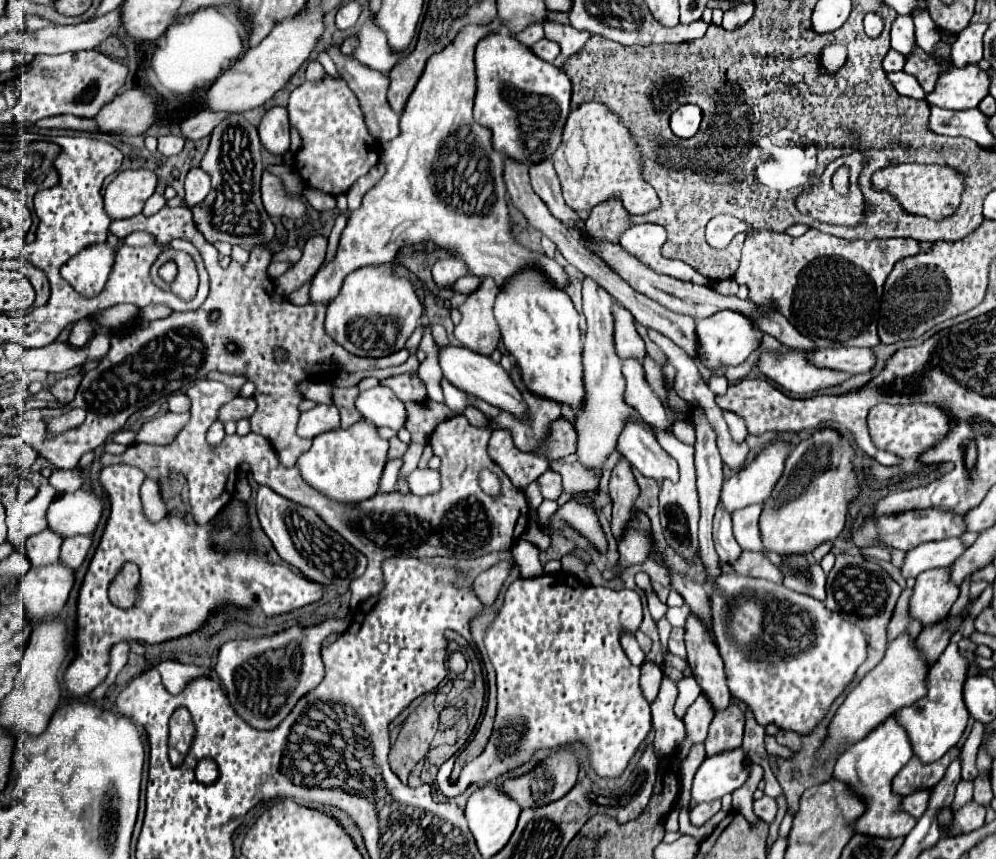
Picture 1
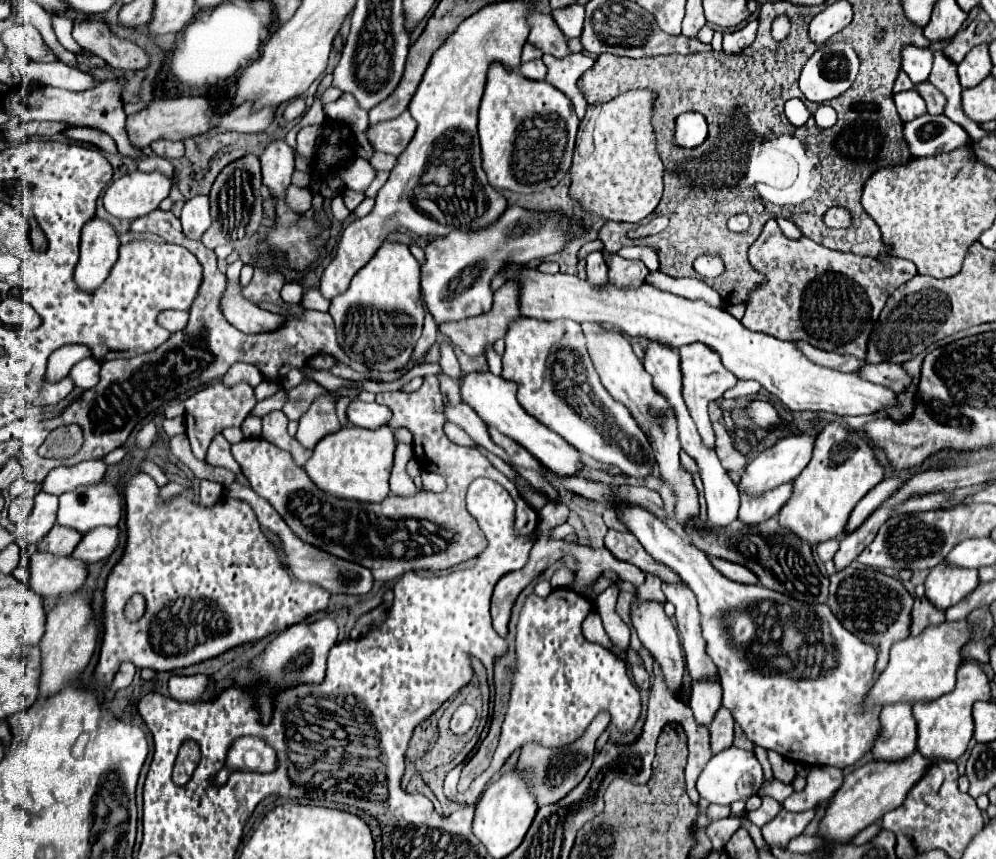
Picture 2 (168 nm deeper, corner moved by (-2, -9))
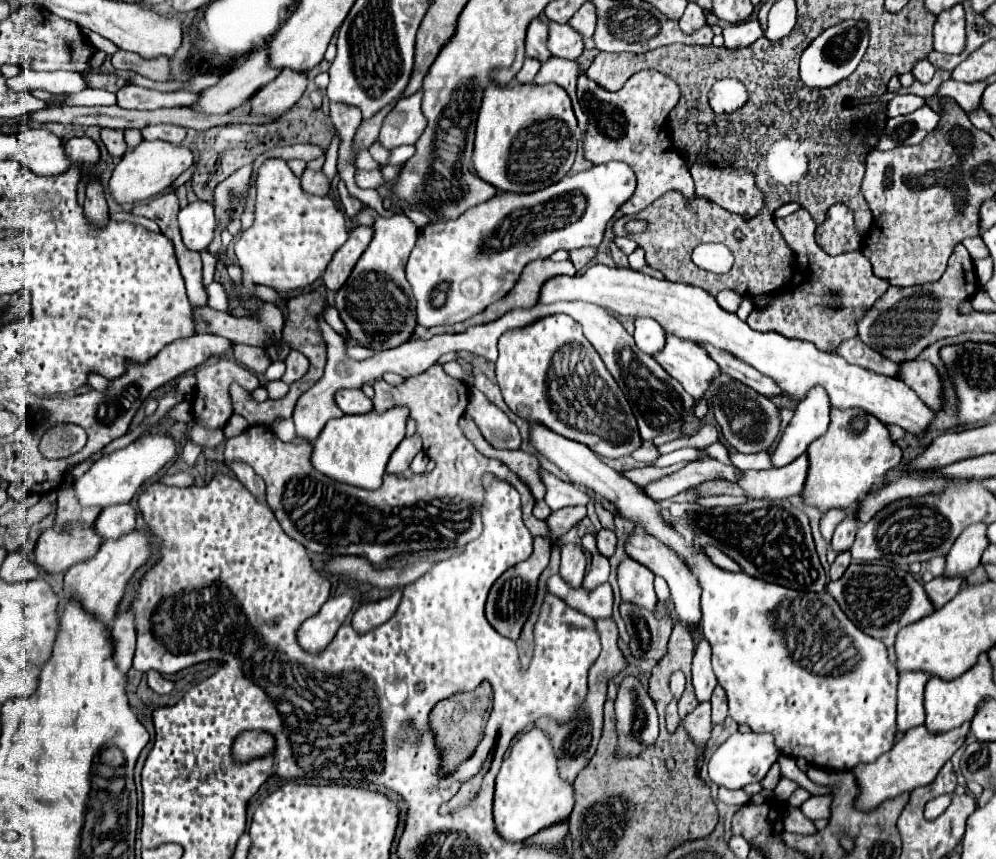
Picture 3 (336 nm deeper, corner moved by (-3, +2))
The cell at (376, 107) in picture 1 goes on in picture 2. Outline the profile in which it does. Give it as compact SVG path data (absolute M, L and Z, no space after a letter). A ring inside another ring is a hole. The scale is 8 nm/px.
M404 111L400 117L392 121L384 121L368 127L366 135L376 151L398 157L414 137L414 131L416 131L416 121L408 111Z

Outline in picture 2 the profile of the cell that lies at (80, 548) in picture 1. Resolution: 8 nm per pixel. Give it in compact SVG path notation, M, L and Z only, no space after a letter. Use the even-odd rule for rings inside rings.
M98 527L82 537L72 555L86 563L96 563L110 557L118 547L118 541L120 541L118 527Z

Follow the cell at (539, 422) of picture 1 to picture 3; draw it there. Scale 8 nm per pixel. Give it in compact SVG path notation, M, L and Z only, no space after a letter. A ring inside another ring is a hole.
M477 388L471 390L467 414L477 422L485 440L493 448L507 448L507 450L521 448L519 428L507 418L507 414L501 408L497 408L493 402L489 402L487 396Z

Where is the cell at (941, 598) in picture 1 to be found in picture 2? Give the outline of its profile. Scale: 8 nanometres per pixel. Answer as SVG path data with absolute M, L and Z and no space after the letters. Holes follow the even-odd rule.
M948 563L936 565L926 579L926 597L938 607L948 609L978 585L978 569L950 567Z

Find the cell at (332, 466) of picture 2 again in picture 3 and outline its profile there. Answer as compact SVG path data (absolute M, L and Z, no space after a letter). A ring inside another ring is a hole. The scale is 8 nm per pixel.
M391 408L383 414L367 412L359 416L341 416L329 420L313 442L311 464L331 480L351 484L365 490L377 490L383 484L383 474L393 450L405 438L407 408Z

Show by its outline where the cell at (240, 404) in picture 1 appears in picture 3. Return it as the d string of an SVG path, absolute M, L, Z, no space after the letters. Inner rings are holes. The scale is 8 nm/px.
M275 380L275 382L269 382L265 388L269 392L269 398L281 398L281 396L287 394L287 388L289 386L283 380Z

